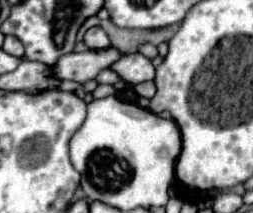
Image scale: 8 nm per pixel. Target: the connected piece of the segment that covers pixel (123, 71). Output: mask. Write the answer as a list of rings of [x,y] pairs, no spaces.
[[[140,53],[118,59],[116,63],[110,65],[110,69],[118,73],[118,77],[128,85],[138,85],[142,81],[154,79],[154,65],[150,63],[150,59],[146,59]]]

